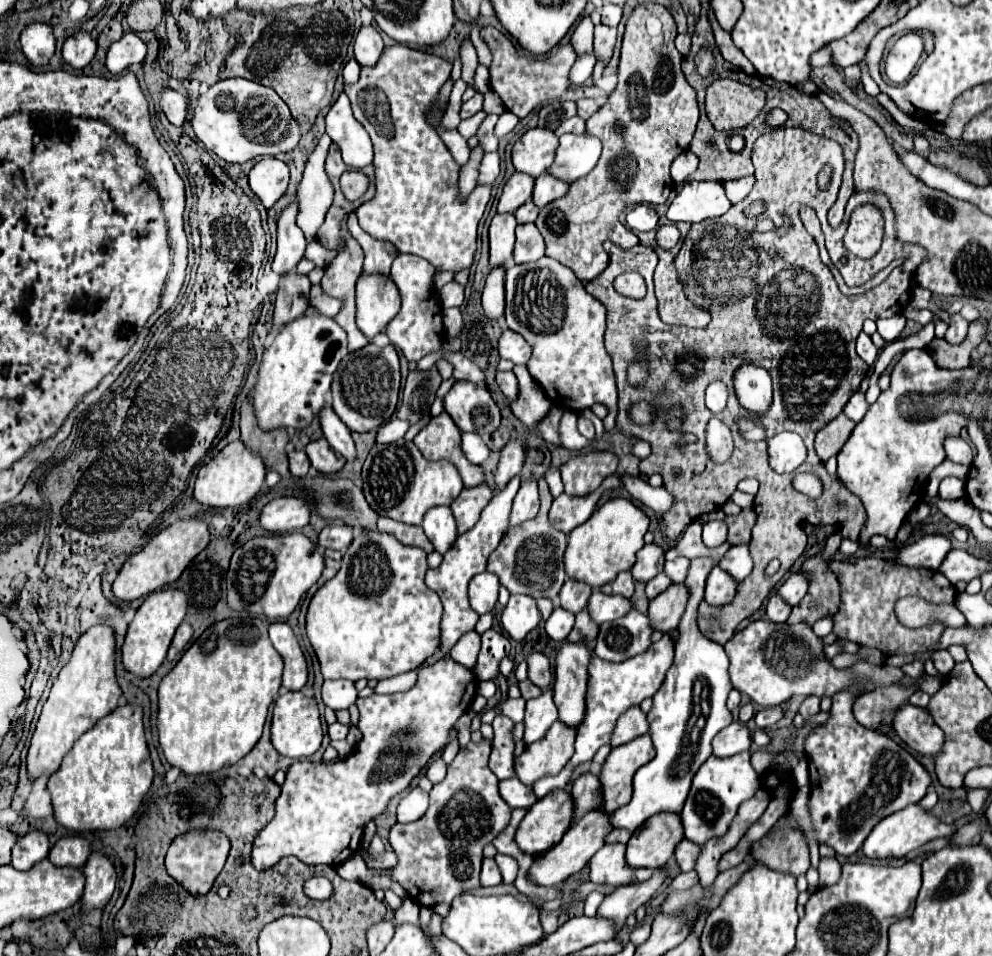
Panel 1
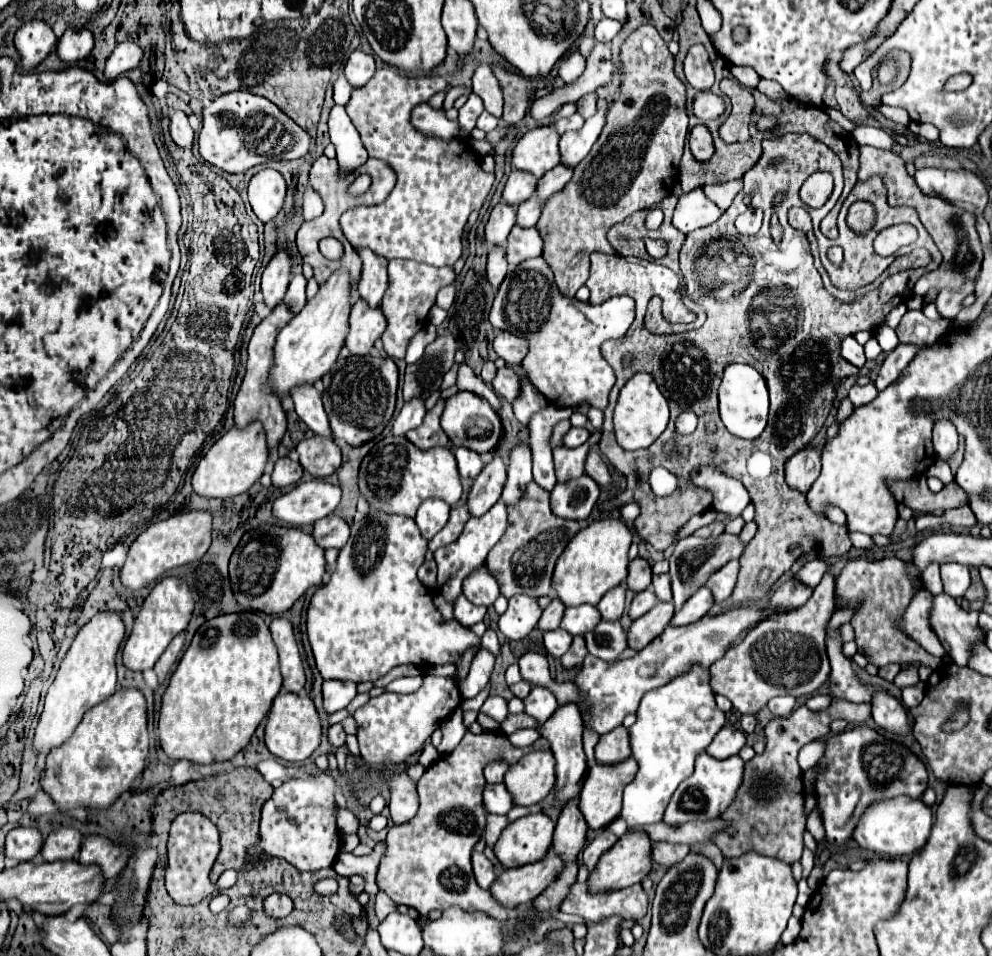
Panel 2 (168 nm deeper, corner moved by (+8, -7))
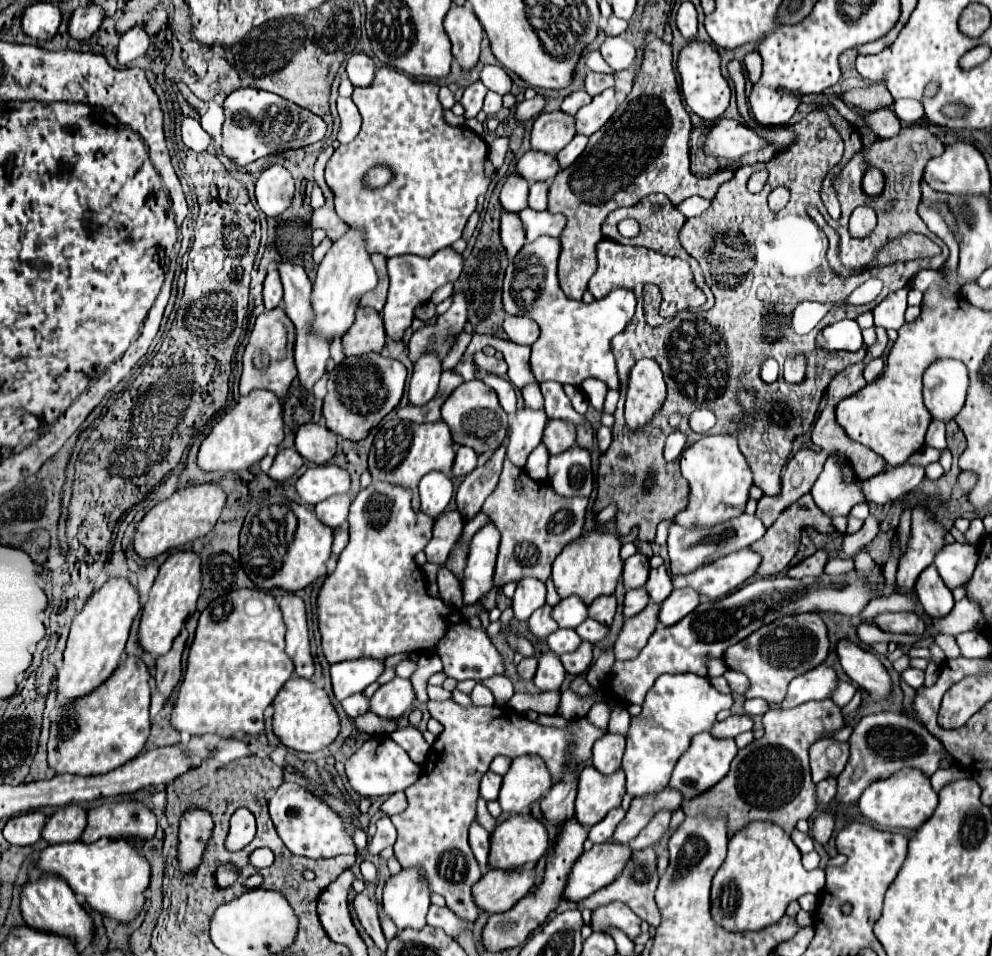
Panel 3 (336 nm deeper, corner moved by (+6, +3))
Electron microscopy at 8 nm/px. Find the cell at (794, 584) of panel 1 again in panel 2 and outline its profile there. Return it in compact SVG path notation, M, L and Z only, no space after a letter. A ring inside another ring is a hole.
M815 559L815 561L805 563L805 565L797 571L795 577L797 577L801 583L809 585L809 587L817 587L817 583L823 579L823 575L827 573L829 567L831 567L831 565L829 565L827 561L823 561L823 559Z

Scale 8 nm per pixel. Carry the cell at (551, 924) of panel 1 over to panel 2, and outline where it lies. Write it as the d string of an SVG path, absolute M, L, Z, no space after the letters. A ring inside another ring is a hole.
M575 883L567 899L563 901L561 911L571 915L581 915L587 921L599 923L611 915L639 921L645 917L647 907L649 907L649 899L641 883L619 889L619 891L597 893L597 895L591 895L587 891L587 883Z

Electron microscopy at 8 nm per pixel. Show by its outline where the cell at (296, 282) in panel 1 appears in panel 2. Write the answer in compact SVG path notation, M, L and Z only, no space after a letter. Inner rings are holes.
M281 303L271 311L271 315L267 319L263 319L255 327L255 333L253 333L253 337L249 341L247 371L245 371L241 389L239 389L237 399L235 399L235 423L239 427L245 427L251 421L261 421L265 425L265 431L267 431L269 447L273 447L273 445L277 445L281 441L281 437L285 433L285 427L287 427L287 421L285 421L285 411L283 411L281 401L277 399L277 395L269 395L269 391L265 391L263 387L269 385L269 371L273 367L273 343L277 339L277 333L289 323L289 319L293 319L293 313L289 311L289 307L285 303Z

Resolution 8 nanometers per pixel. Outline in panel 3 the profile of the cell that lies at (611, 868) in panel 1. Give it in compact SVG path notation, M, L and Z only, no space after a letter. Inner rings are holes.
M619 807L619 809L613 809L611 813L607 813L607 817L603 821L599 821L597 825L591 827L589 831L589 841L591 843L605 843L613 837L615 833L615 827L621 823L621 819L625 817L625 811Z

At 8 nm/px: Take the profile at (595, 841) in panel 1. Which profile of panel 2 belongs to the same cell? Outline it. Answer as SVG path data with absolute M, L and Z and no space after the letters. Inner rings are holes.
M547 853L541 861L529 863L517 869L505 869L491 885L491 895L505 905L507 911L513 911L521 903L533 901L541 895L551 881L561 873L563 863L557 855Z

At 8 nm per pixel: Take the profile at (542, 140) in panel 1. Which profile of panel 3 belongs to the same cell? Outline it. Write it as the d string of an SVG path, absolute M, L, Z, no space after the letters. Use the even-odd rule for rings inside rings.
M563 111L541 113L531 129L531 149L557 155L575 137L573 117Z

